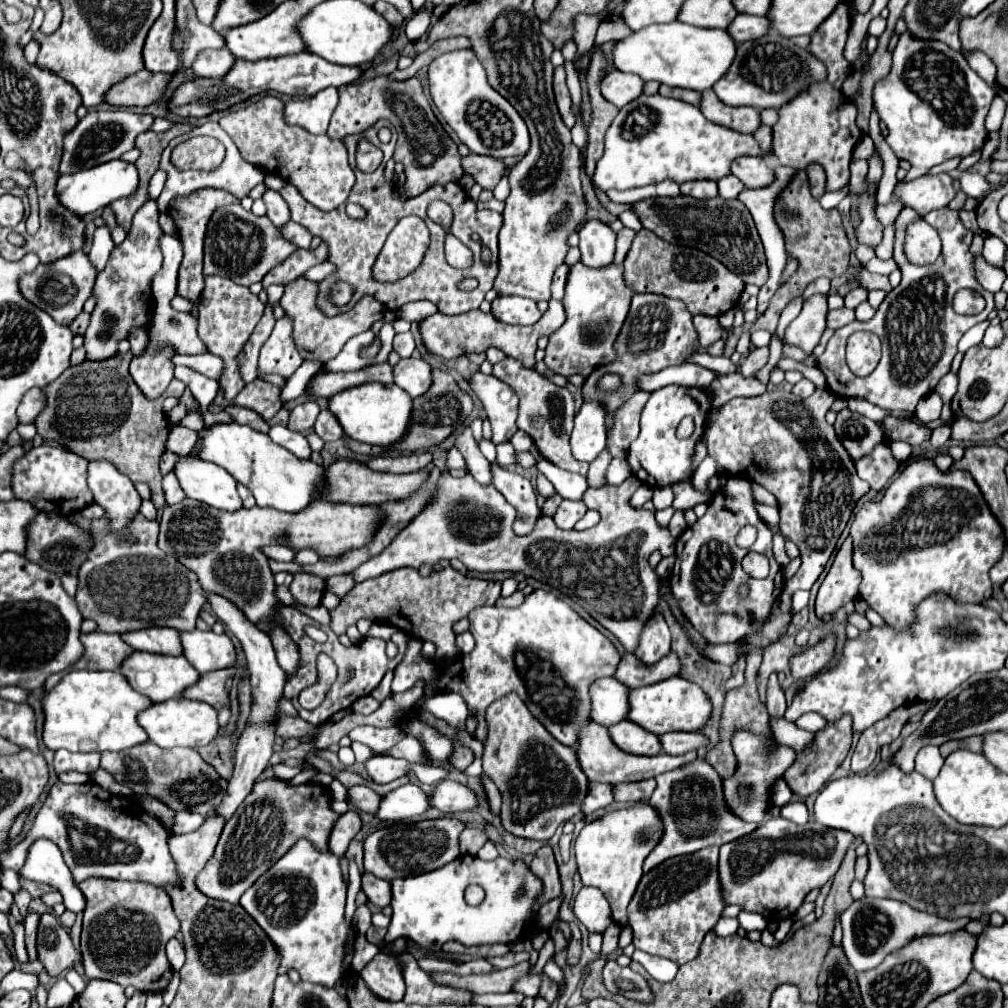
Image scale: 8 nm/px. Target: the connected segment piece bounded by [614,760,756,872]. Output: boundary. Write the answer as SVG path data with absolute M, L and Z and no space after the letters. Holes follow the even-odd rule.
M694 760L678 770L666 772L658 776L656 780L642 780L642 782L630 782L630 784L616 784L614 786L614 798L618 804L650 804L658 808L658 816L662 816L664 834L662 840L656 844L654 852L644 860L644 872L658 866L666 858L692 854L696 850L708 848L708 846L722 846L726 842L738 840L750 832L754 832L756 824L744 822L742 818L734 816L730 812L724 794L722 794L722 778L706 760ZM658 782L658 786L656 786ZM652 796L652 798L650 798ZM678 840L678 842L676 842Z

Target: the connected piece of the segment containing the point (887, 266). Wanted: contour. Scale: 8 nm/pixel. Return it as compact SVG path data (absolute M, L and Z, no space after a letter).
M874 258L872 262L868 262L866 264L866 268L870 270L870 272L876 272L876 274L890 274L890 272L894 272L896 268L898 268L898 264L896 264L896 260L894 258L890 258L890 260L882 260L882 258Z

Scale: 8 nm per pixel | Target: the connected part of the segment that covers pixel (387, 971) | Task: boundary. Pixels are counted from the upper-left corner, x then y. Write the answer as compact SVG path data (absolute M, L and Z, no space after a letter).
M384 952L376 954L376 958L372 958L366 964L360 976L378 998L398 1002L404 996L404 980L402 980L402 970L398 966L398 960L394 958L396 956L388 956Z

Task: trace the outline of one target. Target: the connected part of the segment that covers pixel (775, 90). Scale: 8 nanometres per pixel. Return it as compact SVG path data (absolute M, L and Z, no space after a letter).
M768 32L766 36L738 44L736 58L718 84L714 84L716 96L728 106L752 106L752 108L782 108L786 100L802 94L810 84L822 84L826 80L826 66L806 48L796 46L790 38Z

